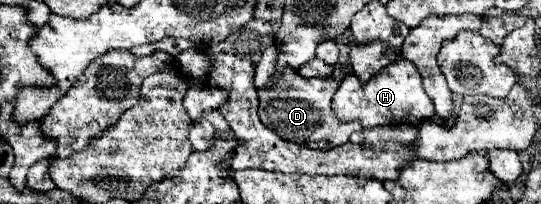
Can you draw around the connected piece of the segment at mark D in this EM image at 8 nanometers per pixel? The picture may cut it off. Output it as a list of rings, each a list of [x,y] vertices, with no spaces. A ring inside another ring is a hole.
[[[275,44],[267,46],[263,52],[263,58],[255,67],[255,88],[259,92],[259,118],[261,122],[277,132],[283,140],[297,142],[297,144],[309,144],[325,140],[329,144],[343,144],[349,140],[353,132],[361,130],[361,124],[357,122],[345,122],[337,120],[331,110],[331,98],[337,90],[337,82],[331,78],[303,78],[295,70],[285,70],[279,80],[273,80],[275,66],[279,56],[279,50]]]

